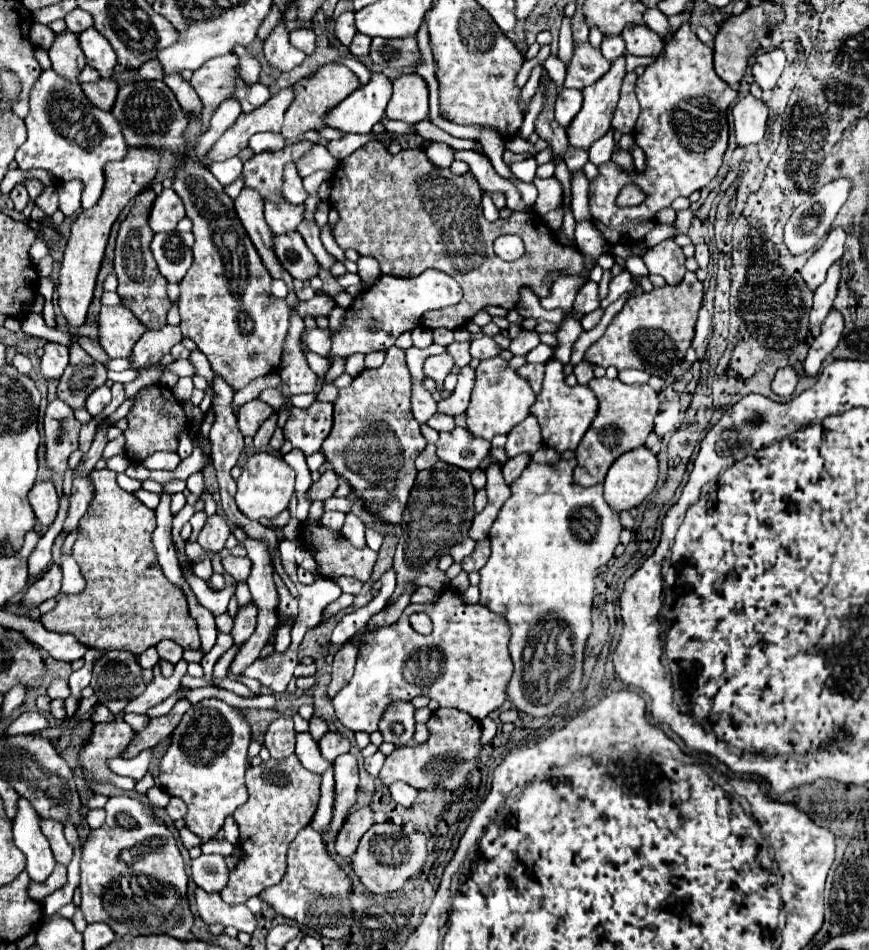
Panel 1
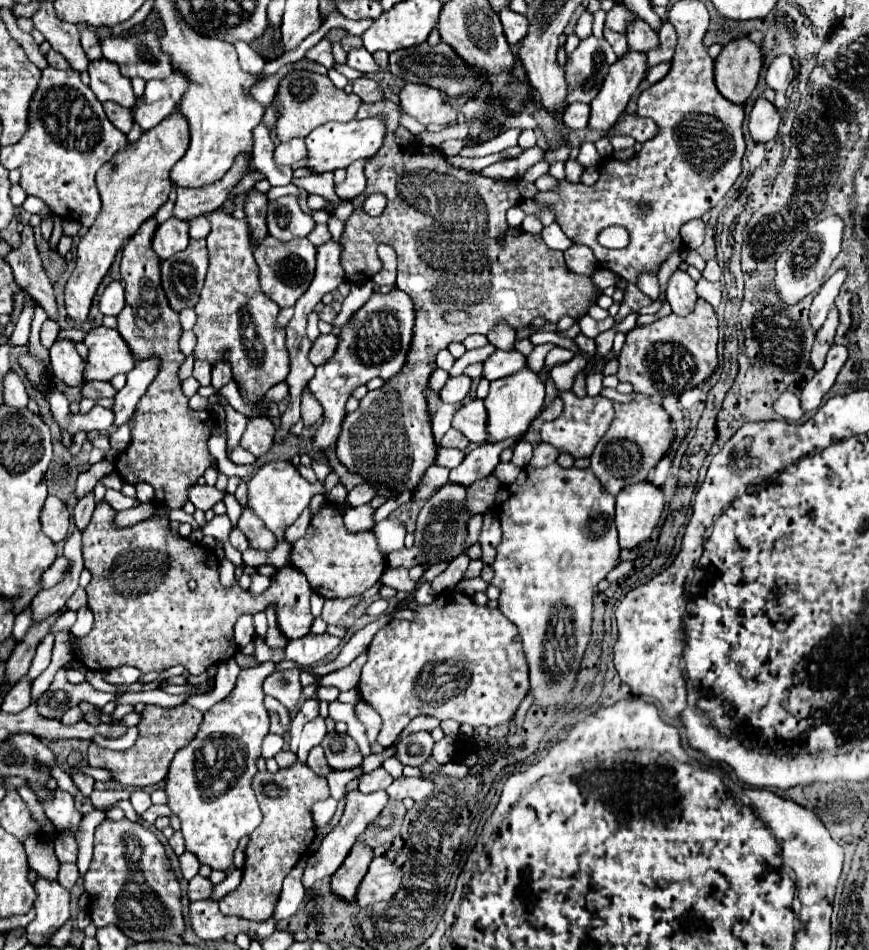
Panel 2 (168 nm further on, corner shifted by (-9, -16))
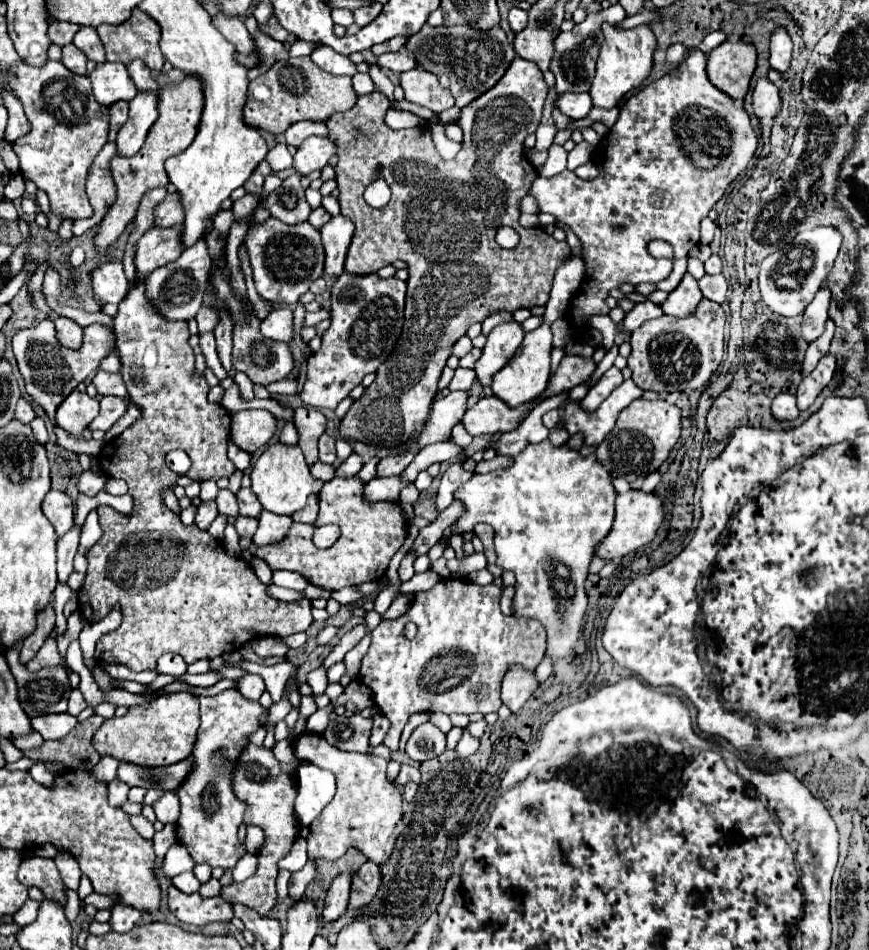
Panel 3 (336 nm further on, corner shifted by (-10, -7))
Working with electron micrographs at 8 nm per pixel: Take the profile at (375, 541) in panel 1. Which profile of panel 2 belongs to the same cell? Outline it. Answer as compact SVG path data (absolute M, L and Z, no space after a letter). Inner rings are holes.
M386 518L382 522L378 522L374 528L374 534L376 534L376 540L378 540L378 548L384 556L392 554L392 552L398 552L404 548L404 536L406 536L406 530L404 530L404 524L398 522L398 520L392 520L392 518Z

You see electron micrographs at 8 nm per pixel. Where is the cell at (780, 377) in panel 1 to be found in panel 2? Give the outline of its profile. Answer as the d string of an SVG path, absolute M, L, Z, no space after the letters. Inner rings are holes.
M784 392L776 402L774 402L774 410L786 418L786 420L800 420L804 416L804 410L800 406L800 398L792 392Z

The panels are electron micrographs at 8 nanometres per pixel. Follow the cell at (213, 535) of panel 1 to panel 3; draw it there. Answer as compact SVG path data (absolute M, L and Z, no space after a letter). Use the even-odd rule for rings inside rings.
M237 517L235 519L235 529L237 529L237 533L239 535L253 535L255 531L257 531L257 523L259 523L259 519L255 519L255 517Z

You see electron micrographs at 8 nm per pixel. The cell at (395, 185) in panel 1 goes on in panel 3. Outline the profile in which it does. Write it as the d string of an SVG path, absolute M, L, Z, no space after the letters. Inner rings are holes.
M515 57L511 67L507 69L507 75L503 75L503 79L491 91L483 93L479 99L461 109L457 125L463 129L463 141L461 151L451 161L439 157L433 145L431 131L427 127L401 131L389 129L385 125L387 97L379 91L361 95L353 109L345 113L335 113L327 119L329 137L339 147L335 179L339 189L341 215L347 215L355 223L355 235L345 259L345 269L349 273L365 275L375 273L377 269L397 259L403 259L409 265L405 327L395 349L377 369L377 379L373 381L373 385L365 389L365 393L351 405L347 415L341 419L339 433L343 439L363 441L371 445L383 443L385 447L405 443L407 439L411 439L415 425L427 421L427 413L431 411L437 391L437 381L447 359L451 357L451 347L465 335L471 323L483 321L499 309L515 311L521 307L531 309L535 305L547 303L557 265L569 257L571 249L567 241L555 241L543 229L525 229L519 225L519 203L525 195L529 195L533 181L539 177L537 169L525 157L523 141L539 127L547 91L549 87L543 81L539 67L531 61ZM377 177L385 179L391 187L391 201L381 209L373 209L363 201L365 187L377 181ZM499 227L513 227L519 233L517 247L501 249L497 245L495 233ZM383 421L387 423L387 427L383 427ZM393 421L399 421L397 429L393 429ZM391 433L397 435L393 437Z

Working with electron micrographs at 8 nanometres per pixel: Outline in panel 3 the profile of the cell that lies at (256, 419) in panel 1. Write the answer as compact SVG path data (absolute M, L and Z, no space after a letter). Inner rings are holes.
M239 411L231 417L231 441L247 451L255 453L269 443L275 433L275 417L269 411Z

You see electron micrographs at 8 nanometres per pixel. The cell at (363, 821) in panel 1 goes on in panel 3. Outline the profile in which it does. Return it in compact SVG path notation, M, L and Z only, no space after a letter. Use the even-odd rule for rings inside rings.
M339 875L333 879L333 883L327 891L323 913L321 913L323 921L335 921L347 911L349 887L351 887L351 875Z

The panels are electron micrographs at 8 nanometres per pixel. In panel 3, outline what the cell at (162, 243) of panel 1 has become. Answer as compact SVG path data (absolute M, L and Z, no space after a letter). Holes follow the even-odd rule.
M201 239L201 243L195 243L195 247L191 247L191 251L183 251L175 263L159 267L159 271L153 271L151 275L145 277L147 301L153 307L157 307L167 321L195 319L195 315L203 305L203 287L207 287L209 269L211 269L211 257L207 255L205 239Z

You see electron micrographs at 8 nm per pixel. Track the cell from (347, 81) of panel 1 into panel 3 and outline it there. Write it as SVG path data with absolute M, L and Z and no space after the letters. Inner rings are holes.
M287 57L283 61L277 61L267 73L249 83L243 121L255 129L281 135L295 121L327 121L333 113L351 109L355 101L357 97L351 85L351 77L331 75L319 69L311 61L311 57Z

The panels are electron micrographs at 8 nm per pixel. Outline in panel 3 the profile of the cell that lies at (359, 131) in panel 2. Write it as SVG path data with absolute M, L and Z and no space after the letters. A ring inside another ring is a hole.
M309 137L297 147L297 153L293 155L293 169L299 175L309 175L323 169L331 155L337 155L337 147L331 143L331 139Z

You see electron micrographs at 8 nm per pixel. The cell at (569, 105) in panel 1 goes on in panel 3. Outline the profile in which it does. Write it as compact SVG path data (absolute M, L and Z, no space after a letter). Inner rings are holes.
M565 93L565 95L557 95L555 107L571 119L585 119L593 103L589 93Z

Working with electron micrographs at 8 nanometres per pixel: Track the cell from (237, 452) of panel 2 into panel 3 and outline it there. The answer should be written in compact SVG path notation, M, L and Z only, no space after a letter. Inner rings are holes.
M229 443L229 459L233 461L237 471L245 471L249 467L249 463L251 463L251 455L247 451L241 451L233 443Z

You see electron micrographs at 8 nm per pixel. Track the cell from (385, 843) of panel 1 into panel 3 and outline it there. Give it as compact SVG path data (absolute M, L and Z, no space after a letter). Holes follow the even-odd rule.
M363 863L351 879L351 897L349 897L349 907L359 909L371 903L375 897L377 889L381 885L381 871L375 867L375 863Z

